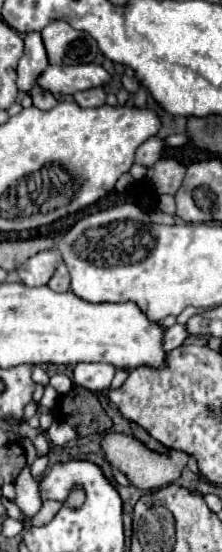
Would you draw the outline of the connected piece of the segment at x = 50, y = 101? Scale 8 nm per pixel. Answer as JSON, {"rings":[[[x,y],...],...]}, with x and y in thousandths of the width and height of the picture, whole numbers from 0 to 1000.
{"rings":[[[167,161],[140,168],[140,179],[149,179],[149,190],[185,201],[212,201],[212,197],[239,197],[257,190],[257,179],[221,168],[221,165],[194,165],[194,161]]]}

